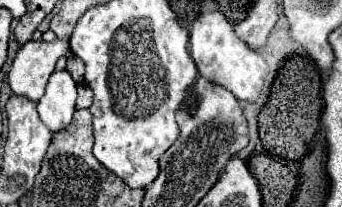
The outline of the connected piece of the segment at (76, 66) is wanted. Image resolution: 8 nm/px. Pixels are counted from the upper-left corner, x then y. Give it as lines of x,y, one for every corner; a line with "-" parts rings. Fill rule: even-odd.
69,57
69,59
67,59
67,71
69,71
69,75
73,77
75,83
81,83
81,81
83,81
83,71
85,71
85,67
83,67
81,59

